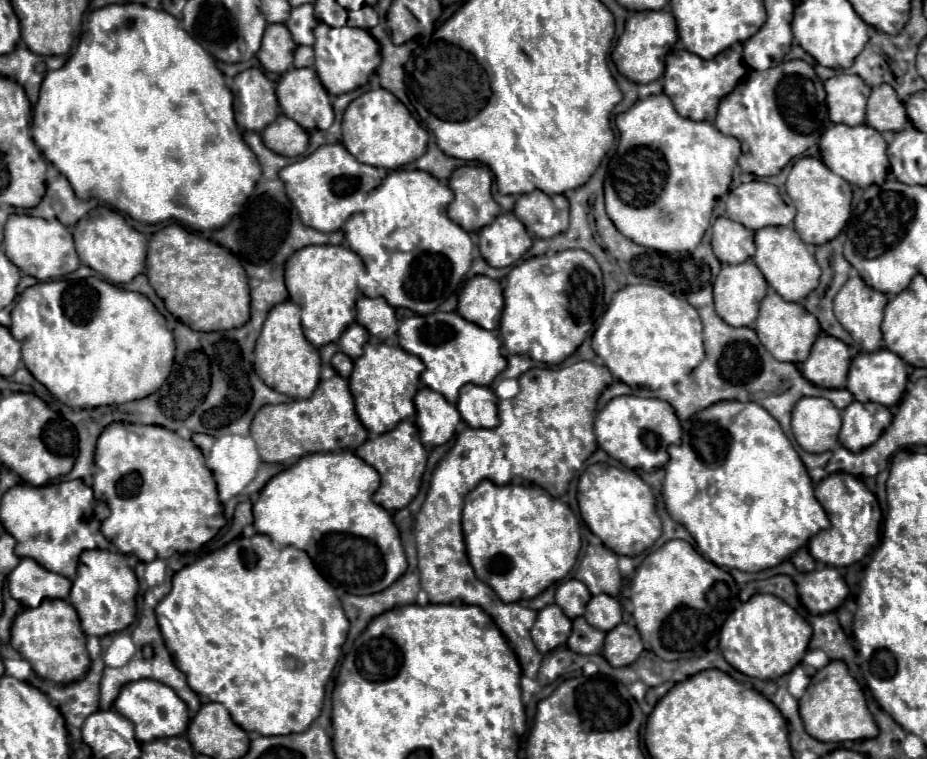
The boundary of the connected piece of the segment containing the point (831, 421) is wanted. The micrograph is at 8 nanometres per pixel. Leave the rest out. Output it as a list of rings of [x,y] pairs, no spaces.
[[[802,397],[792,409],[792,433],[808,453],[834,449],[840,433],[840,409],[822,397]]]

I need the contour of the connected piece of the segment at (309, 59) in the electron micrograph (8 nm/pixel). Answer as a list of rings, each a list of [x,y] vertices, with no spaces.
[[[298,47],[294,53],[294,67],[312,67],[312,65],[314,65],[312,47]]]

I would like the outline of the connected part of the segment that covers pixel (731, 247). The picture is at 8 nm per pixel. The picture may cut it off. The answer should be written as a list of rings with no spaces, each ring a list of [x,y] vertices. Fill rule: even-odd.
[[[718,217],[712,225],[712,249],[722,263],[744,263],[754,255],[754,231],[728,217]]]

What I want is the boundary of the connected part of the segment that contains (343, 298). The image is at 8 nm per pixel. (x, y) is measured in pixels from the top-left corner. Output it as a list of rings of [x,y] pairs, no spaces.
[[[308,245],[286,261],[286,287],[290,301],[302,309],[302,327],[306,339],[320,347],[340,339],[340,333],[356,317],[356,275],[364,271],[362,259],[342,245]]]

